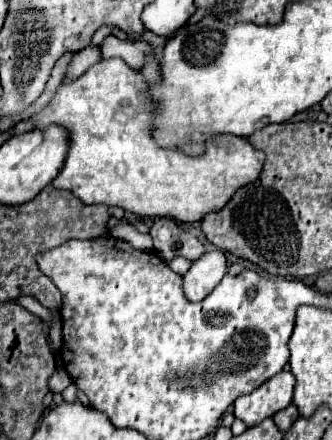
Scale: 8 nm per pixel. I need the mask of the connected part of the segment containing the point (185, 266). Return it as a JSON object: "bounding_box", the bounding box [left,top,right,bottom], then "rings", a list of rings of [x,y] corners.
{"bounding_box":[167,256,193,276],"rings":[[[175,256],[175,260],[169,260],[169,262],[167,262],[167,266],[169,266],[173,272],[177,272],[179,276],[183,276],[183,274],[189,270],[191,264],[193,264],[193,262],[187,260],[187,258],[183,258],[183,256]]]}

